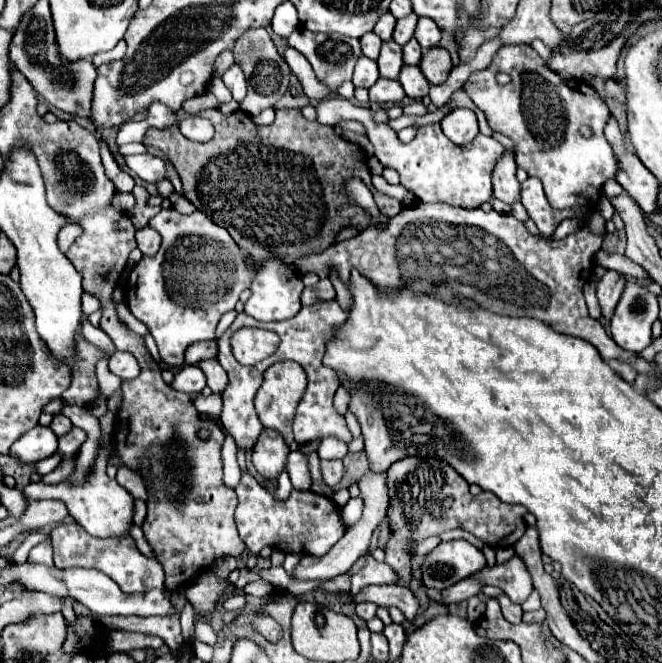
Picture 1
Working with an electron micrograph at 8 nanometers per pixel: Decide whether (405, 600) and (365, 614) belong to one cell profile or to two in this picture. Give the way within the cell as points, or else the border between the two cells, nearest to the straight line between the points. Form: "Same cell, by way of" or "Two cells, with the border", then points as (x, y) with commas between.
Two cells, with the border (355, 603), (370, 601), (374, 604), (377, 604), (379, 607)

